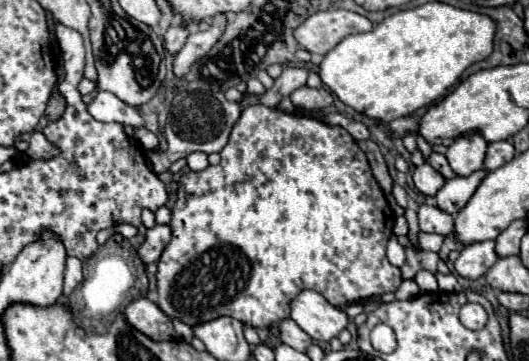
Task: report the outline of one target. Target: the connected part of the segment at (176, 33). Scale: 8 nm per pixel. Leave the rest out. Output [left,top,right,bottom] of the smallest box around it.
[165,24,189,54]

